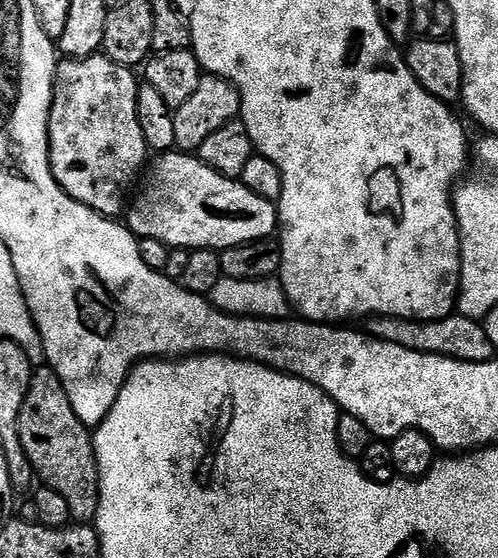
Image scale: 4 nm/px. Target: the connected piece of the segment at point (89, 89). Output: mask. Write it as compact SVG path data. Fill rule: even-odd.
M104 55L70 57L58 60L57 74L53 80L53 102L49 116L51 171L63 187L63 191L71 195L71 199L83 203L99 215L114 219L122 216L127 205L127 198L139 174L147 165L143 127L139 127L139 115L137 114L139 77L138 74L136 77L133 73L136 72L132 68L115 63L110 57Z

